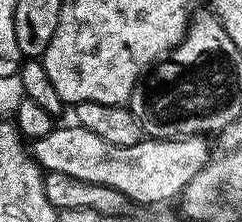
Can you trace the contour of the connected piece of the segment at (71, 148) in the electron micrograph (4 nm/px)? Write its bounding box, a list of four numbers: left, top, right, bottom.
[32,126,212,204]

